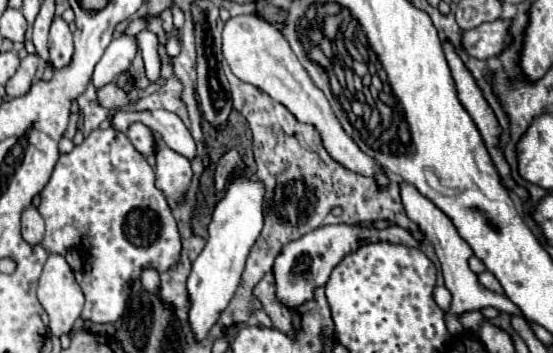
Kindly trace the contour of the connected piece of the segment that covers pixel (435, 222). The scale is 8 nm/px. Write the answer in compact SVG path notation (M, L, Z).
M400 182L400 196L402 196L402 206L404 206L404 212L406 216L418 224L418 228L422 230L422 234L426 236L426 240L434 246L436 250L436 256L442 264L442 274L444 274L444 282L446 282L446 288L450 290L452 294L452 306L450 306L450 314L452 316L458 316L462 312L470 312L470 310L482 310L486 306L494 306L496 310L502 310L502 312L516 312L520 314L520 310L516 308L516 304L512 304L506 296L500 296L500 294L494 294L492 290L484 288L476 274L468 268L468 258L472 256L472 248L468 248L468 244L460 238L460 234L456 232L454 224L448 220L448 216L444 216L444 212L440 212L428 198L420 196L420 192L416 192L416 188L408 182Z

